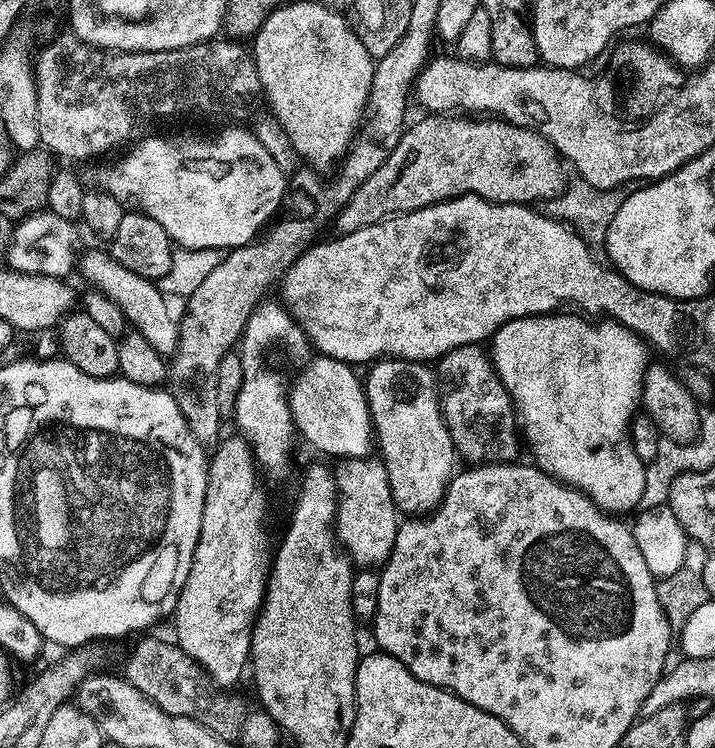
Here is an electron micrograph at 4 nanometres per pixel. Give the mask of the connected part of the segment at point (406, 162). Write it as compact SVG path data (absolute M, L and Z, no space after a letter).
M424 114L421 117L417 124L409 123L405 127L390 158L386 158L386 162L382 162L382 166L378 166L374 174L366 177L348 203L341 206L334 217L334 225L336 224L340 236L354 234L354 230L374 226L392 216L400 216L403 212L413 212L459 196L477 196L495 204L532 206L537 202L553 199L564 191L565 165L560 153L548 139L532 129L519 128L503 118L461 118L456 114Z

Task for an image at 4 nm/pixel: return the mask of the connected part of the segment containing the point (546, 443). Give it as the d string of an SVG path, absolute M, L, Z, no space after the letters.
M545 314L542 316L514 318L510 322L506 322L491 336L491 344L490 359L492 366L496 369L502 386L506 386L506 390L510 394L512 407L516 410L518 428L522 433L523 443L526 445L526 448L532 451L533 458L531 457L531 459L534 461L535 467L542 469L548 476L555 476L561 484L567 484L573 488L580 489L581 492L595 501L597 507L603 508L610 514L624 514L620 512L628 512L631 508L636 507L636 509L639 509L641 507L640 499L643 496L645 498L648 492L648 474L645 461L640 460L638 454L634 454L634 446L628 441L628 428L631 426L632 418L637 415L644 399L644 371L647 370L650 363L650 357L648 357L649 349L644 341L639 336L635 336L628 328L623 328L620 324L611 322L592 323L580 314Z

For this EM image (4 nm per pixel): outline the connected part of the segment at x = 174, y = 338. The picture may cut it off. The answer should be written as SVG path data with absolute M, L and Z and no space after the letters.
M107 251L90 252L85 258L79 261L79 271L84 271L84 276L88 282L106 294L110 302L114 302L122 310L125 321L158 350L158 354L165 358L172 358L176 355L180 347L180 326L177 317L172 317L172 312L168 309L169 297L159 291L157 285L151 280L146 280L126 270Z

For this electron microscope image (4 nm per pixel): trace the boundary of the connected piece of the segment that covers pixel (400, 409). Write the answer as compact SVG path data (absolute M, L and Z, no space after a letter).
M381 358L367 369L368 380L364 384L364 393L368 396L368 409L372 415L374 440L378 445L384 469L390 478L392 500L397 509L404 514L428 514L443 500L448 484L454 475L452 463L458 460L450 430L444 421L442 411L442 392L438 387L438 376L427 363L418 360L397 360Z

